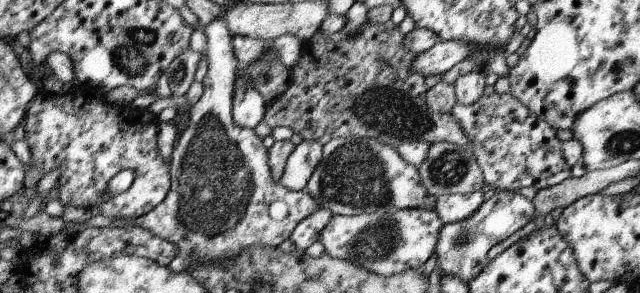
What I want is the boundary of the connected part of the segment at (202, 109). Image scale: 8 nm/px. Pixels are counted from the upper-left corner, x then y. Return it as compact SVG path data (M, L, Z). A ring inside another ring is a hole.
M215 19L211 25L201 29L207 37L207 75L201 81L203 83L203 95L199 101L189 107L189 125L187 129L177 137L173 153L171 153L171 163L169 163L169 175L171 175L171 187L165 199L153 207L149 213L133 219L133 227L141 227L151 231L153 235L171 241L177 245L179 253L177 257L167 265L173 273L183 273L185 267L191 263L205 263L205 261L217 261L223 263L223 259L235 259L239 251L245 247L277 247L285 239L291 237L293 229L307 217L319 211L317 203L313 197L303 189L303 191L289 191L281 183L275 183L269 171L269 161L267 161L267 151L261 145L263 139L259 139L253 129L239 127L233 121L233 89L235 89L235 79L237 79L237 67L239 61L233 53L231 45L231 31L227 29L227 23L223 19ZM281 201L283 207L287 209L287 215L283 219L271 219L269 215L269 205Z

